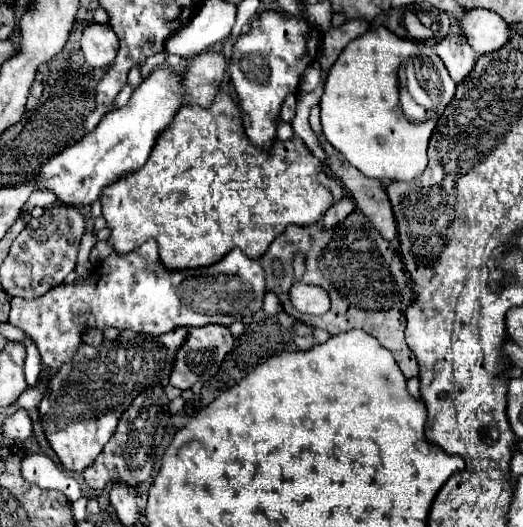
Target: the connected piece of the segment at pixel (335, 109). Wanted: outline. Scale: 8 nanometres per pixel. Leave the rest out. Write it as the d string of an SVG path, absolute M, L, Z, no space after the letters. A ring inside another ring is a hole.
M378 26L350 42L328 70L320 100L322 132L352 166L370 178L412 180L428 164L426 148L438 118L410 122L398 102L398 66L420 48L419 42L398 38L386 26Z

